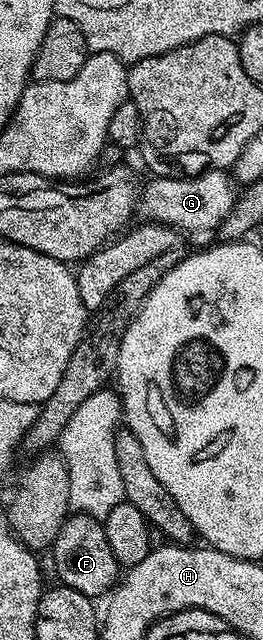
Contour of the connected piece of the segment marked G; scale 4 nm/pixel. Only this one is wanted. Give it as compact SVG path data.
M207 169L204 173L173 176L177 177L157 177L146 185L144 182L137 198L136 212L142 213L145 221L157 221L160 225L169 225L178 231L216 230L233 209L235 189L233 193L234 182L230 174L219 169Z

